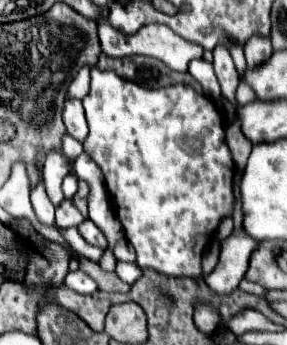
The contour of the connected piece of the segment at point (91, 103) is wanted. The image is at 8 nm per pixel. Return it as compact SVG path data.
M92 68L90 76L90 94L82 100L90 126L84 152L104 174L106 188L124 226L126 240L136 250L136 264L140 268L154 268L166 276L200 278L202 252L218 224L224 218L230 218L234 210L234 162L226 144L224 120L218 106L208 96L198 94L192 86L184 84L150 90L120 78L112 70Z

